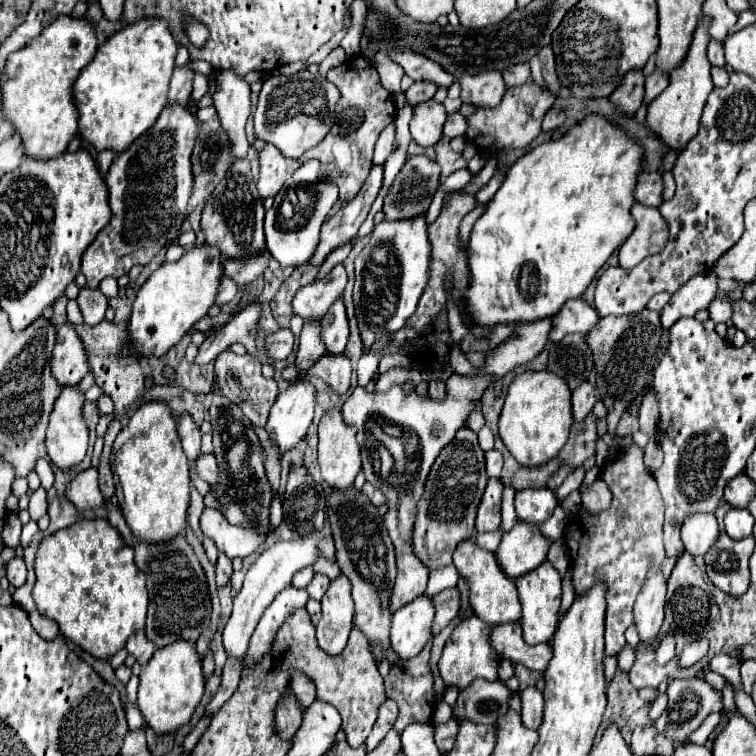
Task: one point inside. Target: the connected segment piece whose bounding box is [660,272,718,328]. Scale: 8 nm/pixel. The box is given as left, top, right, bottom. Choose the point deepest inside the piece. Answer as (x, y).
(697, 293)

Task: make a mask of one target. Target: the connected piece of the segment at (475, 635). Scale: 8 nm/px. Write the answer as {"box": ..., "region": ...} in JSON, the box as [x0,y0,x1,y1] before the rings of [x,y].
{"box":[438,616,500,690],"region":[[[478,616],[466,618],[466,620],[462,620],[462,622],[454,628],[452,636],[448,638],[448,642],[446,642],[446,646],[444,646],[442,658],[440,658],[440,662],[438,662],[440,674],[442,674],[442,678],[444,678],[446,684],[454,684],[454,686],[458,686],[458,688],[462,690],[464,686],[468,686],[468,684],[470,684],[474,678],[478,678],[478,676],[484,676],[484,678],[490,680],[490,682],[498,680],[500,656],[492,650],[490,642],[488,642],[488,632],[490,632],[488,624],[486,624],[486,622],[480,622]]]}

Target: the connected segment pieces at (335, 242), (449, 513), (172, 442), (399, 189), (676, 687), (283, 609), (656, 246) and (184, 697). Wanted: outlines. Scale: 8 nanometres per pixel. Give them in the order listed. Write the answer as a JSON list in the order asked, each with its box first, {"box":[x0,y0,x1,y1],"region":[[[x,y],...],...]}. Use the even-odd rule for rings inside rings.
[{"box":[310,166,383,266],"region":[[[372,166],[368,180],[362,186],[360,194],[350,204],[342,206],[332,218],[328,218],[322,224],[320,244],[310,260],[312,266],[320,266],[332,250],[350,242],[356,236],[360,224],[366,220],[366,216],[368,216],[368,212],[370,212],[370,208],[383,186],[383,174],[383,166]]]},{"box":[412,426,486,570],"region":[[[466,426],[456,432],[456,438],[436,458],[424,492],[416,504],[412,550],[428,570],[438,570],[452,564],[456,546],[474,534],[474,518],[486,486],[484,452],[478,446],[478,438]]]},{"box":[112,400,190,542],"region":[[[164,400],[144,402],[130,416],[128,424],[120,430],[112,444],[112,470],[118,474],[122,486],[122,498],[118,500],[118,506],[136,538],[144,542],[166,542],[184,532],[190,504],[190,462],[188,458],[184,458],[184,450],[176,430],[176,418]]]},{"box":[384,154,440,220],"region":[[[424,154],[412,156],[384,198],[386,220],[408,220],[426,214],[440,186],[440,166]],[[430,192],[430,200],[428,200]]]},{"box":[660,678,722,724],"region":[[[676,678],[668,684],[666,694],[668,694],[668,708],[662,714],[660,722],[672,724],[672,720],[680,720],[682,718],[680,714],[684,714],[684,720],[688,718],[692,720],[694,716],[694,720],[702,724],[702,720],[708,714],[722,710],[722,694],[714,690],[704,678],[684,678],[684,680]],[[682,710],[690,710],[690,712],[682,712]]]},{"box":[244,586,308,666],"region":[[[288,586],[284,592],[280,592],[276,596],[276,600],[264,612],[264,616],[260,618],[260,622],[252,634],[250,650],[248,650],[248,658],[246,658],[244,666],[252,666],[256,660],[262,658],[264,652],[270,650],[274,636],[276,636],[278,628],[282,626],[282,622],[290,616],[290,612],[294,608],[302,608],[302,606],[306,606],[306,602],[308,602],[308,592],[298,590],[294,586]]]},{"box":[618,202,668,268],"region":[[[636,202],[630,214],[636,222],[636,228],[618,250],[618,260],[622,268],[632,268],[646,256],[660,252],[668,240],[668,224],[660,216],[658,208]]]},{"box":[136,642,204,736],"region":[[[174,642],[172,646],[156,650],[150,662],[142,668],[136,706],[140,708],[146,724],[154,730],[154,734],[164,736],[190,722],[190,716],[196,710],[202,694],[204,694],[202,658],[196,654],[192,642]]]}]

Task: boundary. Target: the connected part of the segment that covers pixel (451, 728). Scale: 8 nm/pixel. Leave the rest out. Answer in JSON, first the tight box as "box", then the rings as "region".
{"box":[434,720,458,754],"region":[[[448,720],[448,722],[434,728],[434,740],[436,740],[436,746],[442,754],[446,754],[452,748],[456,734],[458,734],[458,722],[456,720]]]}

